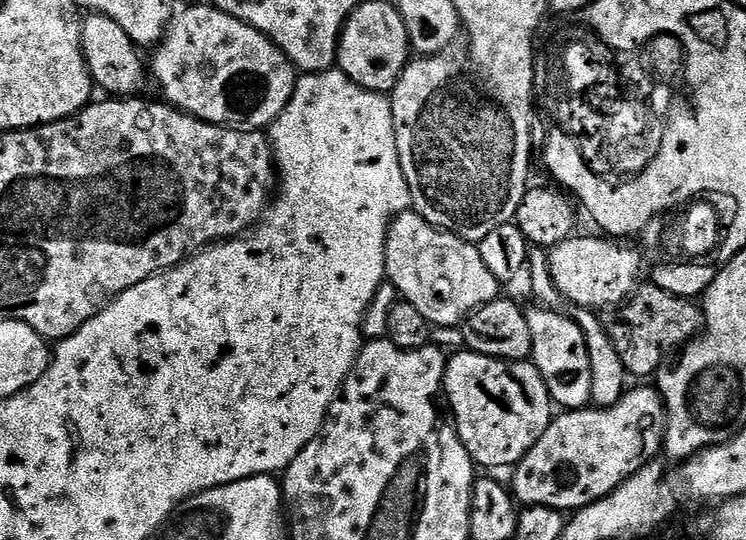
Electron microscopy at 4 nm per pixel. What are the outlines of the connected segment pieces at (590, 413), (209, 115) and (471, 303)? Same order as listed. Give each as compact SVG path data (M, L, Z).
M652 386L629 387L619 402L609 408L589 406L573 412L561 411L553 419L546 434L542 434L536 445L515 465L511 473L510 491L521 505L530 508L579 510L587 504L594 504L602 497L609 496L618 485L625 484L639 468L661 455L667 425L668 412L664 408L664 400Z
M211 3L196 4L193 8L188 8L185 12L177 11L173 15L172 23L169 24L167 32L164 34L163 40L155 45L154 51L151 53L152 64L150 60L150 76L156 79L156 84L160 87L160 92L165 101L171 104L173 108L179 108L181 112L188 116L197 116L200 120L205 120L211 124L227 126L229 128L243 128L245 130L264 130L275 122L278 114L282 114L286 110L286 102L294 94L298 73L296 67L286 58L286 54L282 54L282 50L274 43L273 40L266 38L258 30L254 30L254 26L250 26L246 22L242 22L238 18L234 18L230 14L226 14L222 10L212 7Z
M414 210L403 212L388 227L386 276L395 286L397 293L407 303L412 304L414 310L422 313L422 318L426 318L433 326L440 327L441 324L444 328L452 328L455 324L456 327L463 325L476 309L497 299L502 288L501 281L496 280L494 274L490 274L490 270L486 270L477 245L459 240L452 232L444 232L432 224L427 224Z

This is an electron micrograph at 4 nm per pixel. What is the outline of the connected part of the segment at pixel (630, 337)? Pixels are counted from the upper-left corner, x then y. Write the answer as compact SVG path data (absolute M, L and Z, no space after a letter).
M644 283L611 313L612 321L608 320L606 324L610 342L614 344L627 375L632 378L655 377L660 365L677 350L683 349L702 328L701 309L697 305L695 308L691 299L672 296L654 283Z

